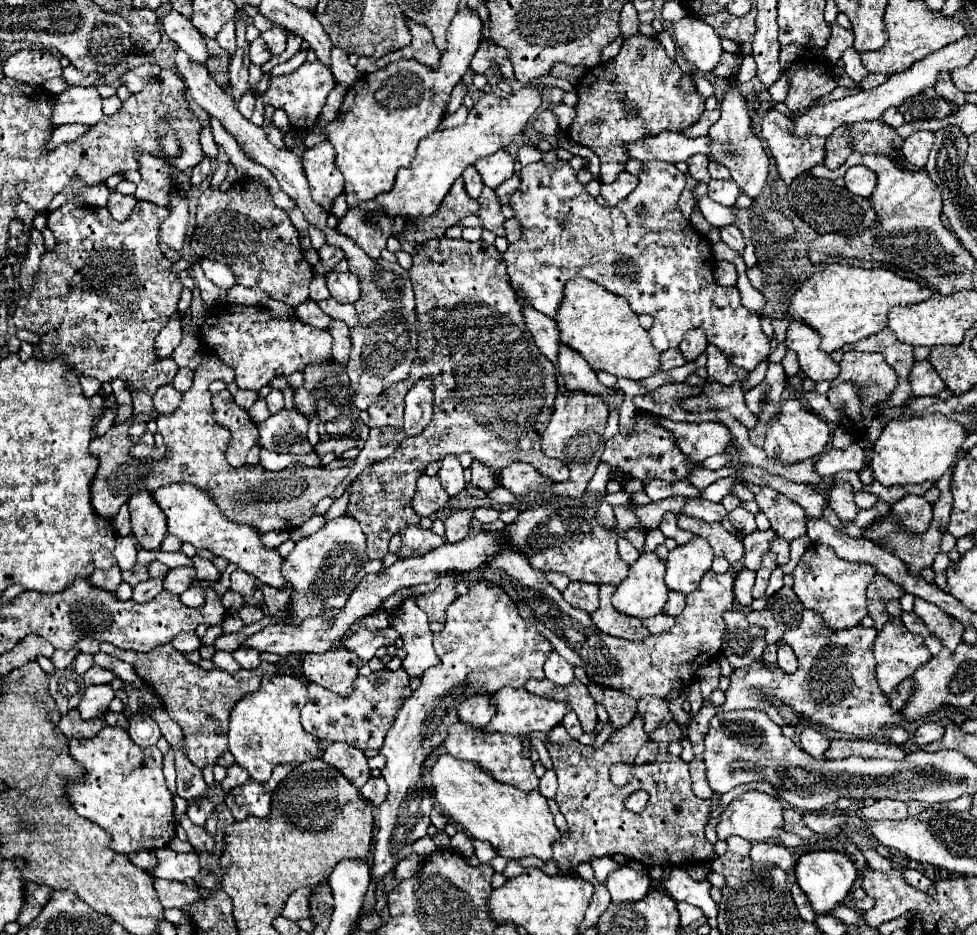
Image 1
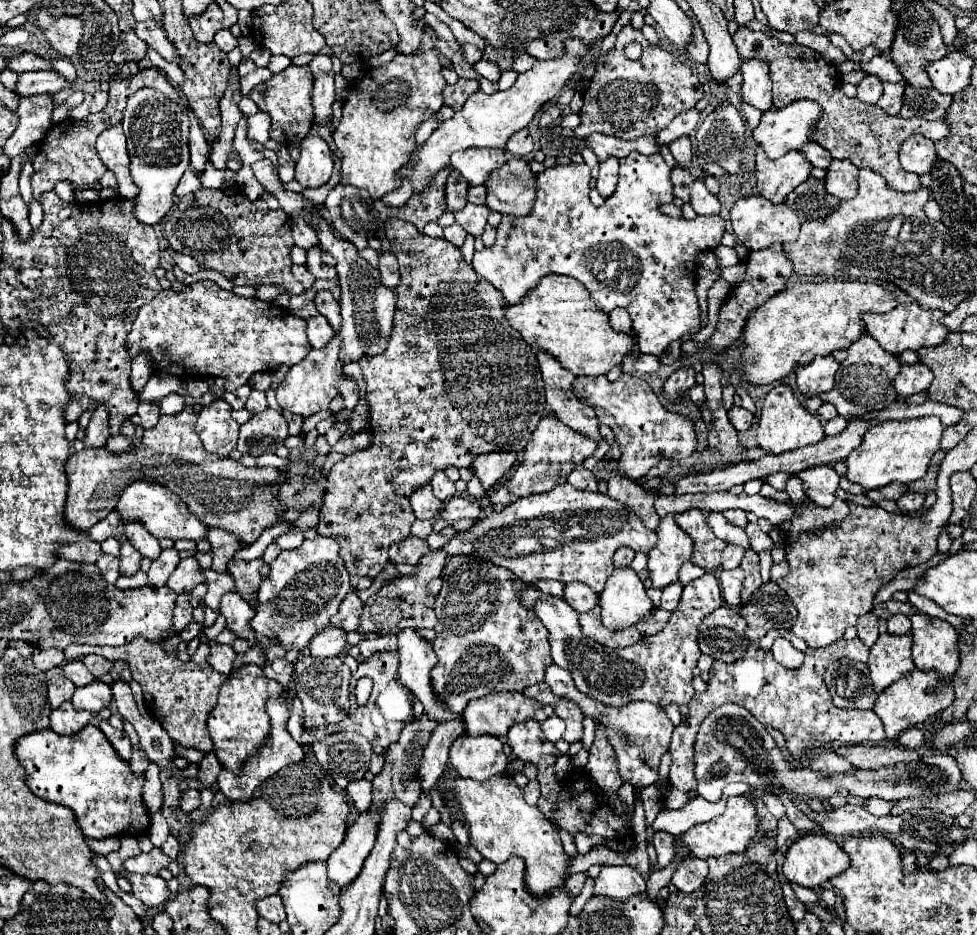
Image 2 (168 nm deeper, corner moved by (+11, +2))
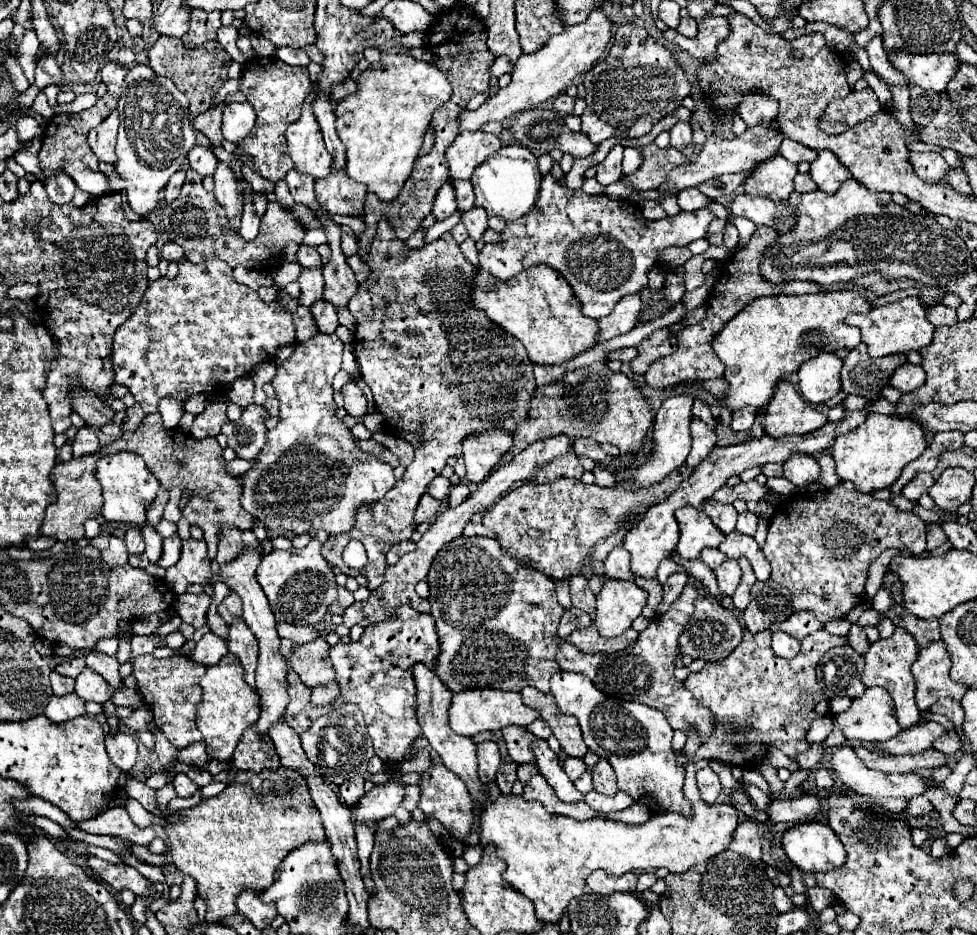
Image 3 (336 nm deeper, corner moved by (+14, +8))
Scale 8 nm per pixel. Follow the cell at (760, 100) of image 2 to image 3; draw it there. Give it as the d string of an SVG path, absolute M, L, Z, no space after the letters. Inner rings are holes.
M744 92L738 114L750 128L760 122L770 122L778 114L778 104L772 100L772 96L764 96L764 92Z

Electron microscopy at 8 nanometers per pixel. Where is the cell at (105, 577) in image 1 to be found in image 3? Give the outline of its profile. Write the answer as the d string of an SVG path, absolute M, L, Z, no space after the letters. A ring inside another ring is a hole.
M110 538L110 546L102 552L102 560L110 566L122 566L128 562L128 552L126 552L126 544L120 538Z

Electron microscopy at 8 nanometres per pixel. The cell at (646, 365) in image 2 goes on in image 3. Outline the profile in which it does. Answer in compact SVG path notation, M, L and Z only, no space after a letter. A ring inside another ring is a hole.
M620 348L608 354L608 360L620 360L620 362L632 362L638 356L636 348Z

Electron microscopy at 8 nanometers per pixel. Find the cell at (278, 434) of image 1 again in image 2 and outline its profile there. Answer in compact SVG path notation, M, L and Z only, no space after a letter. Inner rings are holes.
M267 408L259 414L253 414L251 420L241 426L237 450L241 454L261 456L283 446L285 438L287 438L285 418L281 416L281 412Z

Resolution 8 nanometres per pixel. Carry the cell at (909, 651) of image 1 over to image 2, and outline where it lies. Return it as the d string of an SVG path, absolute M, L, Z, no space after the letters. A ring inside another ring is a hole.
M883 634L875 642L869 654L869 670L873 680L873 690L879 694L905 674L915 670L911 658L911 634L891 636Z

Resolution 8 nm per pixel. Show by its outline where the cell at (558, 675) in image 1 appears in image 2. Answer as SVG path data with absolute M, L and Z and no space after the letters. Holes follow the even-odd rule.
M551 664L547 668L545 682L551 686L555 696L561 696L561 698L567 698L567 700L575 702L581 708L583 716L593 718L595 724L601 724L605 728L605 738L615 748L617 770L619 770L619 776L623 778L623 782L633 784L635 790L647 788L651 784L659 784L663 796L667 796L671 784L669 784L669 780L663 780L659 776L659 762L661 762L661 756L671 746L673 724L671 724L671 720L667 718L667 714L665 714L665 710L661 706L655 706L655 704L649 704L649 702L631 702L631 704L625 704L621 708L605 706L605 704L589 698L587 694L579 692L575 688L575 684L573 684L571 674L567 674L567 670L563 670L563 668L555 666L555 664Z

